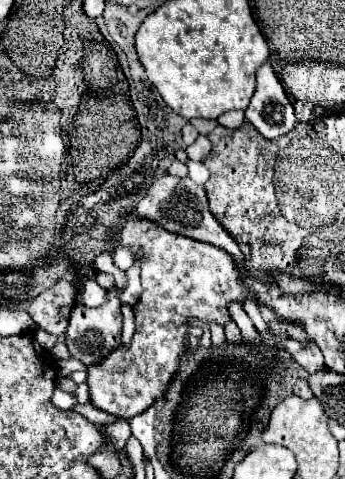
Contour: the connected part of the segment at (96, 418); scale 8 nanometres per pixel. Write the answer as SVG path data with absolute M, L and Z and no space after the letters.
M86 403L86 405L74 405L72 411L84 415L92 425L106 425L106 423L114 421L114 415L106 415L104 411L98 411L96 407L90 407L90 403Z

